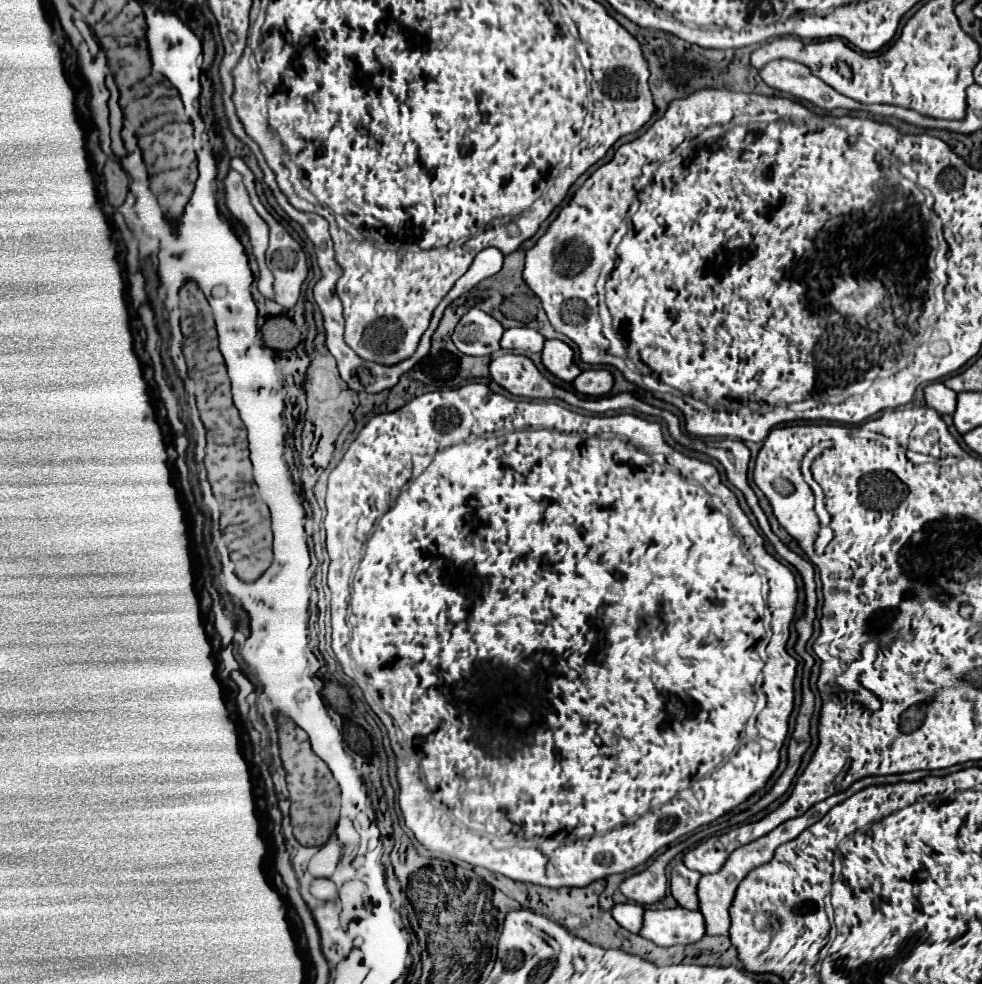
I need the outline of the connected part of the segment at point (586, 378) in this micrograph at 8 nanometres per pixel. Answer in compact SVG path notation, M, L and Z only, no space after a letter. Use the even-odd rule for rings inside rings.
M591 368L591 370L581 372L571 384L573 384L573 390L583 394L583 396L601 398L601 396L611 392L613 376L603 368Z

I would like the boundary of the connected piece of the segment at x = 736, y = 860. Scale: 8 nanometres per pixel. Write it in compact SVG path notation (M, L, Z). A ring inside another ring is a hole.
M917 770L905 774L887 776L867 776L853 783L845 792L833 794L831 798L827 798L827 800L823 800L823 802L819 802L819 804L815 804L815 806L809 808L803 816L783 822L781 826L777 826L771 834L763 836L761 840L755 840L755 842L751 842L751 844L747 844L747 846L737 848L737 850L729 856L727 864L725 864L717 874L705 874L705 876L701 876L701 880L699 880L697 898L699 898L699 912L705 916L705 934L707 934L707 936L709 936L709 934L711 934L711 936L727 936L727 934L729 934L729 926L731 926L731 920L729 920L729 906L731 906L731 902L733 902L733 896L735 896L735 890L737 890L739 882L741 882L753 868L757 868L757 866L761 866L761 864L767 864L767 862L773 858L773 852L775 852L781 844L785 844L785 842L797 838L805 828L809 828L811 824L819 822L835 804L845 802L847 798L851 798L851 796L858 791L871 785L896 784L900 781L915 782L921 780L925 776L927 776L927 770Z

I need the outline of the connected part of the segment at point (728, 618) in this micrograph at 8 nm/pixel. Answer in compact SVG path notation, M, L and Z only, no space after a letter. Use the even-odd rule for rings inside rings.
M467 384L457 390L449 390L449 392L429 392L429 394L423 394L419 398L411 400L409 404L405 404L403 408L399 408L395 412L385 412L379 416L373 416L367 422L367 426L359 432L359 436L349 446L343 460L329 474L325 506L327 506L327 516L323 522L325 530L327 530L325 544L327 544L329 558L331 558L329 572L327 572L327 584L331 590L333 652L337 654L337 660L339 660L343 672L361 686L367 704L387 729L391 747L396 756L399 808L405 818L405 826L433 854L437 854L442 859L454 857L467 862L469 860L467 856L473 856L473 854L479 856L481 848L489 848L491 858L487 858L485 864L473 862L473 866L483 866L491 872L503 874L517 882L531 882L531 884L549 886L549 888L563 888L563 886L583 888L599 878L627 872L627 870L633 870L633 868L645 864L659 848L669 846L677 838L697 830L699 826L717 820L725 812L729 812L735 806L739 806L741 802L745 802L753 792L761 790L765 786L765 782L769 780L769 776L779 766L779 750L788 734L792 710L791 704L783 704L783 708L775 708L775 704L771 704L771 700L765 698L763 664L767 664L767 646L771 644L771 636L779 636L779 632L789 634L791 622L796 618L797 584L795 584L795 576L785 564L777 562L765 550L763 538L757 534L757 530L751 526L745 512L739 508L735 494L725 484L721 484L717 470L709 462L687 458L681 452L667 446L663 440L663 434L661 434L661 426L657 422L649 422L641 416L626 413L614 416L583 416L583 414L571 412L553 402L511 400L511 398L491 392L485 384ZM427 454L433 456L433 462L425 468L425 472L421 476L411 480L413 478L413 456L427 456ZM491 836L501 840L501 844L493 842ZM547 842L553 848L551 854L545 854L541 850L541 846Z

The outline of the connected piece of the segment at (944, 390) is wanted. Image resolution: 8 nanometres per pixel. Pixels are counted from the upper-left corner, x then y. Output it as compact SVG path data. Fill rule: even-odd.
M931 382L925 386L925 404L939 414L953 414L955 412L957 394L949 390L943 382Z

